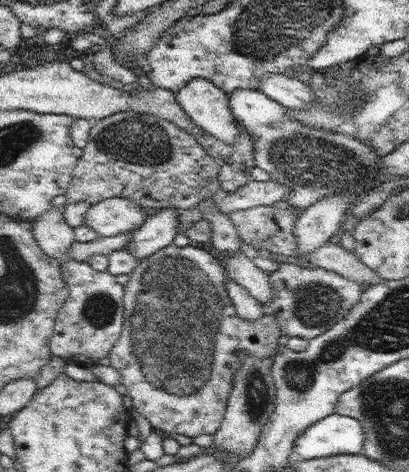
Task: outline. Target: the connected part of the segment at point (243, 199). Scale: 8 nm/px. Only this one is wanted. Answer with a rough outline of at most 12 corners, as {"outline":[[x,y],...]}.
{"outline":[[251,178],[216,208],[222,214],[288,200],[288,186]]}

